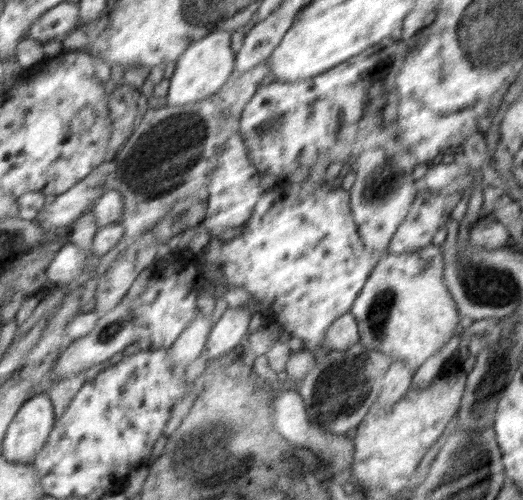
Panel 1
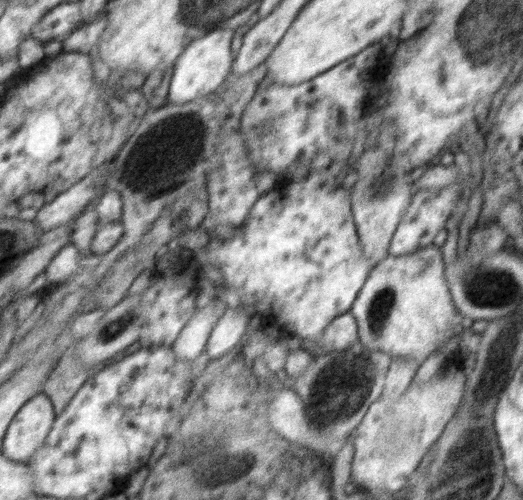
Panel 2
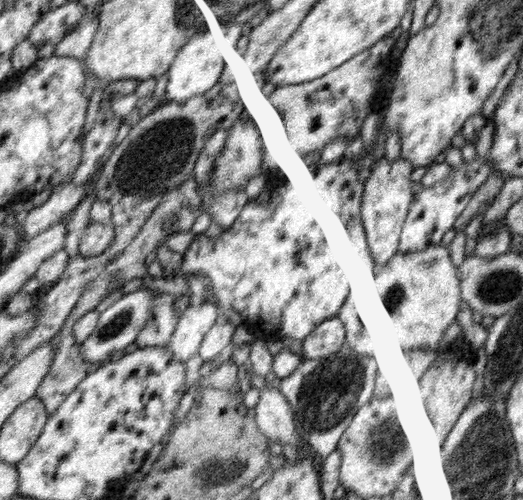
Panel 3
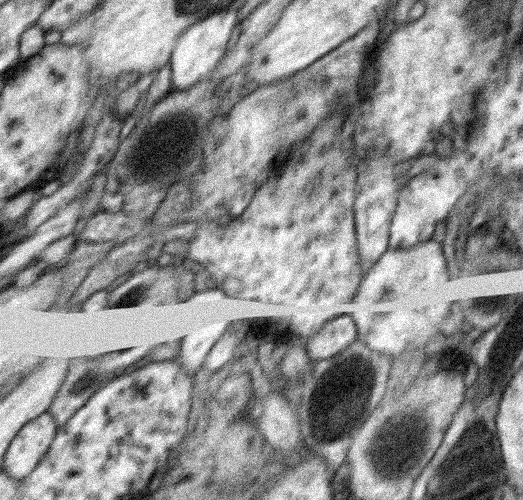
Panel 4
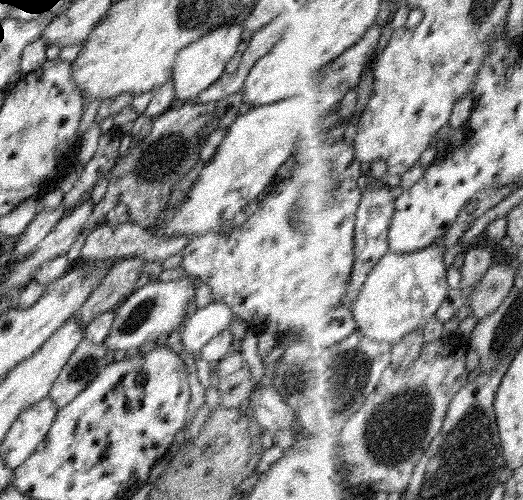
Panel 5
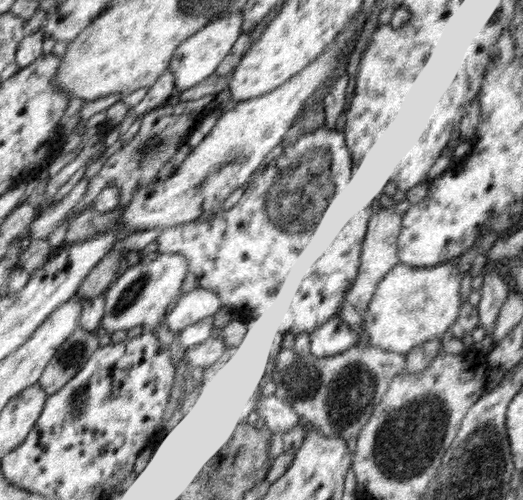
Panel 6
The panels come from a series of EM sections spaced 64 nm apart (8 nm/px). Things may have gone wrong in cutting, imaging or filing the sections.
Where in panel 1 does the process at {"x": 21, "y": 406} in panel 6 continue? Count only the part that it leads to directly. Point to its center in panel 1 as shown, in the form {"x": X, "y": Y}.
{"x": 30, "y": 434}

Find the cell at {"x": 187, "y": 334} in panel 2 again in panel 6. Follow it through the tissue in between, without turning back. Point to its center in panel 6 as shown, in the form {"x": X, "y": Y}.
{"x": 200, "y": 303}

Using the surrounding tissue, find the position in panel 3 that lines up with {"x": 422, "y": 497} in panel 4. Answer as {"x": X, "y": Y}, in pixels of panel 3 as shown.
{"x": 409, "y": 491}

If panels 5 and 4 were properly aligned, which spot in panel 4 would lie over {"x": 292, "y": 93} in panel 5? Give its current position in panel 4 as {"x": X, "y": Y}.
{"x": 287, "y": 74}

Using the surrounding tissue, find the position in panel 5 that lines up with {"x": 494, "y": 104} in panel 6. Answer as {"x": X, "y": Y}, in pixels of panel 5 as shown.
{"x": 481, "y": 91}

